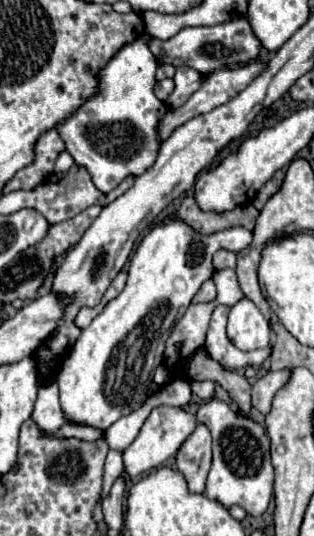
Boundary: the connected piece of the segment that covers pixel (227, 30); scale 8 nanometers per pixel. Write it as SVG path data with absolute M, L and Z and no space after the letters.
M247 18L229 20L217 26L193 26L183 28L177 36L171 40L157 40L153 38L149 42L149 48L159 64L171 64L171 66L189 66L201 74L209 74L213 70L219 70L221 66L231 64L249 64L257 60L263 52L263 44L255 36L251 24Z

